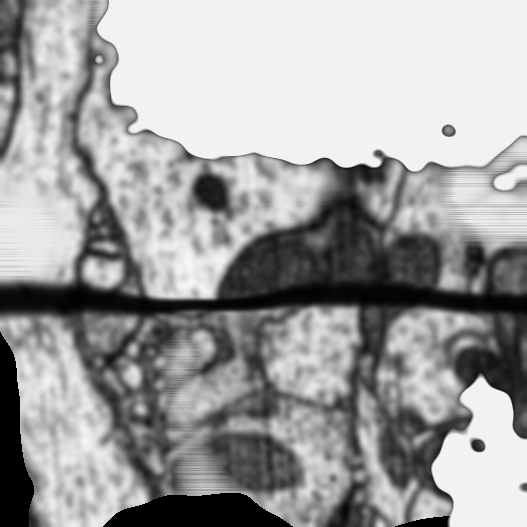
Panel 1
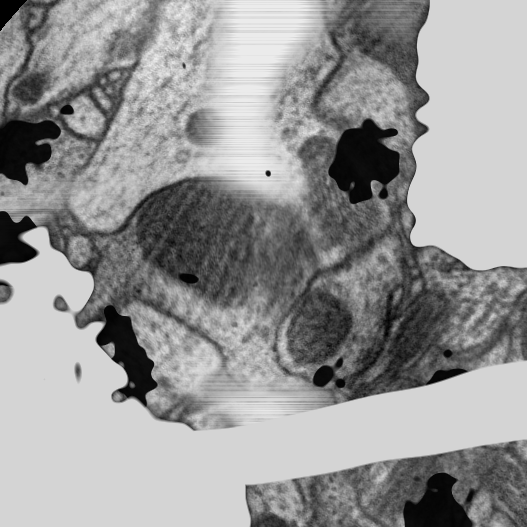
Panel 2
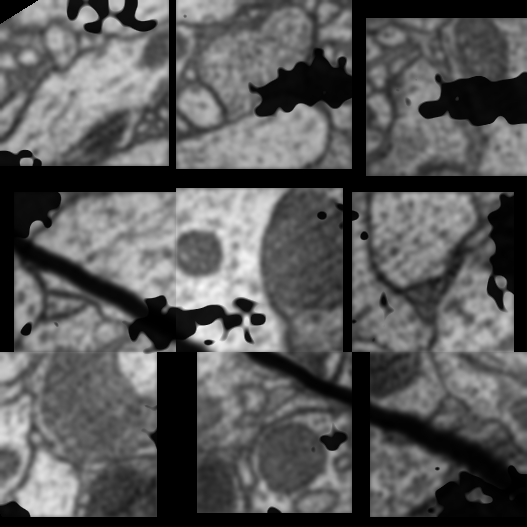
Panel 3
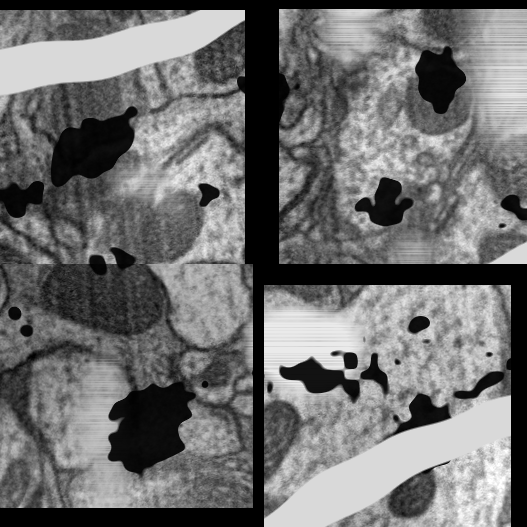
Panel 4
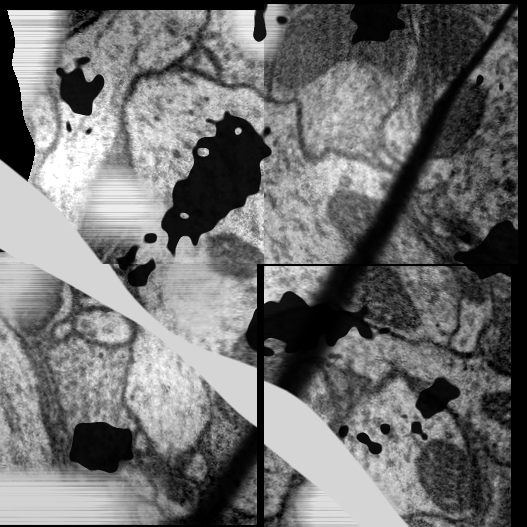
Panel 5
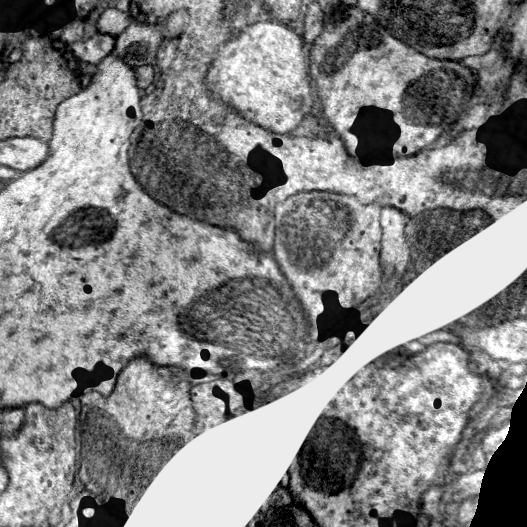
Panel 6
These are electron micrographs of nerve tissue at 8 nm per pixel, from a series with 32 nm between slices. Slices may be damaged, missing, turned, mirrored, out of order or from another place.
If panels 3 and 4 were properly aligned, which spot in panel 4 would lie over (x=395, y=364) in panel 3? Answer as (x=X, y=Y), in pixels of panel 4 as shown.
(x=218, y=51)

